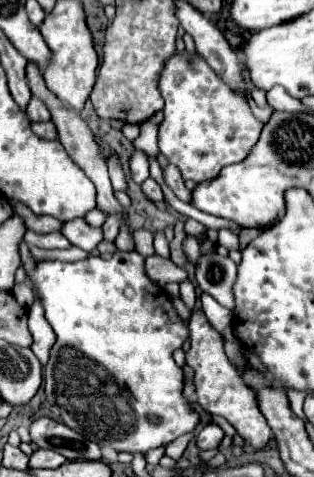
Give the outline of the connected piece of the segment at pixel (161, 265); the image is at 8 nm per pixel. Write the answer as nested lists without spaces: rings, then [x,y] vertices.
[[[158,255],[146,257],[146,269],[148,269],[148,275],[152,275],[150,279],[160,287],[164,287],[168,281],[182,283],[184,279],[188,279],[188,273],[184,269],[174,265],[170,259],[162,259]]]

